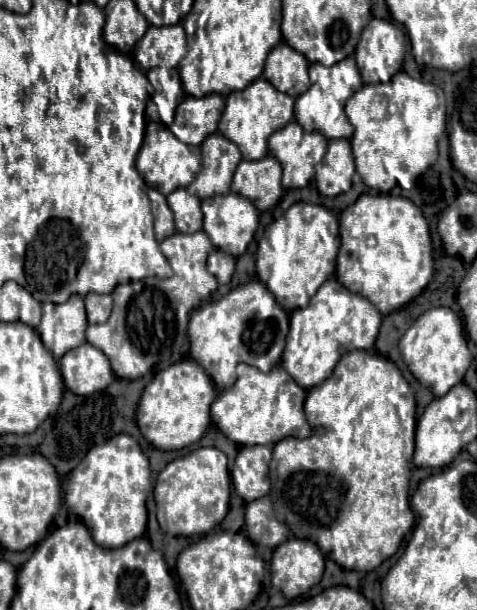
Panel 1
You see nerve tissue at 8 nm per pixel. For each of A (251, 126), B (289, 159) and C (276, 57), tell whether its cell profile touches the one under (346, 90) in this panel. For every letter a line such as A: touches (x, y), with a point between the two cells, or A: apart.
A: touches (293, 108)
B: touches (309, 130)
C: touches (310, 82)

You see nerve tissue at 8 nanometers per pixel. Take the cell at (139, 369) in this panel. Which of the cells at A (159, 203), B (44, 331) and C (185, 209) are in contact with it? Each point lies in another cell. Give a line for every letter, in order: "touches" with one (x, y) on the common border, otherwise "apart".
A: touches (168, 236)
B: touches (85, 332)
C: touches (188, 232)

